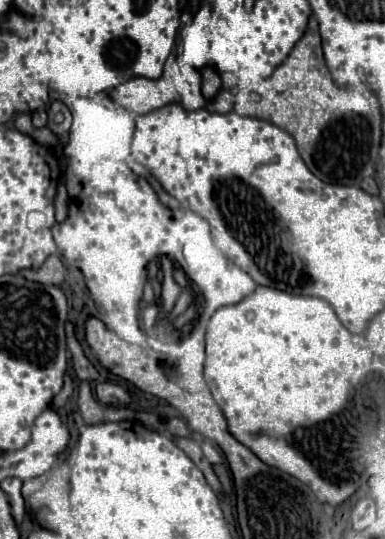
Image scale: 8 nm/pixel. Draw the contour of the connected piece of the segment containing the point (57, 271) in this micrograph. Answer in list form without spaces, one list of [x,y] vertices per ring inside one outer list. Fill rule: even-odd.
[[[50,255],[38,269],[24,269],[20,273],[30,281],[46,285],[60,285],[64,281],[64,265],[58,259],[58,255]]]

